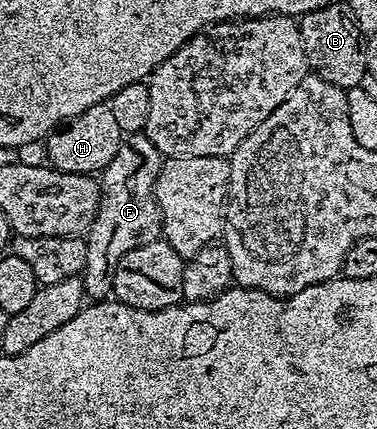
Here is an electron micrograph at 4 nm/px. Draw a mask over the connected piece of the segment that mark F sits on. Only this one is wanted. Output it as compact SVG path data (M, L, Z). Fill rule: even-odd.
M145 132L123 136L120 151L100 174L102 198L94 221L84 234L86 265L80 274L87 298L105 301L114 292L116 263L136 247L162 237L162 216L154 198L156 179L163 163L162 152L147 139Z

